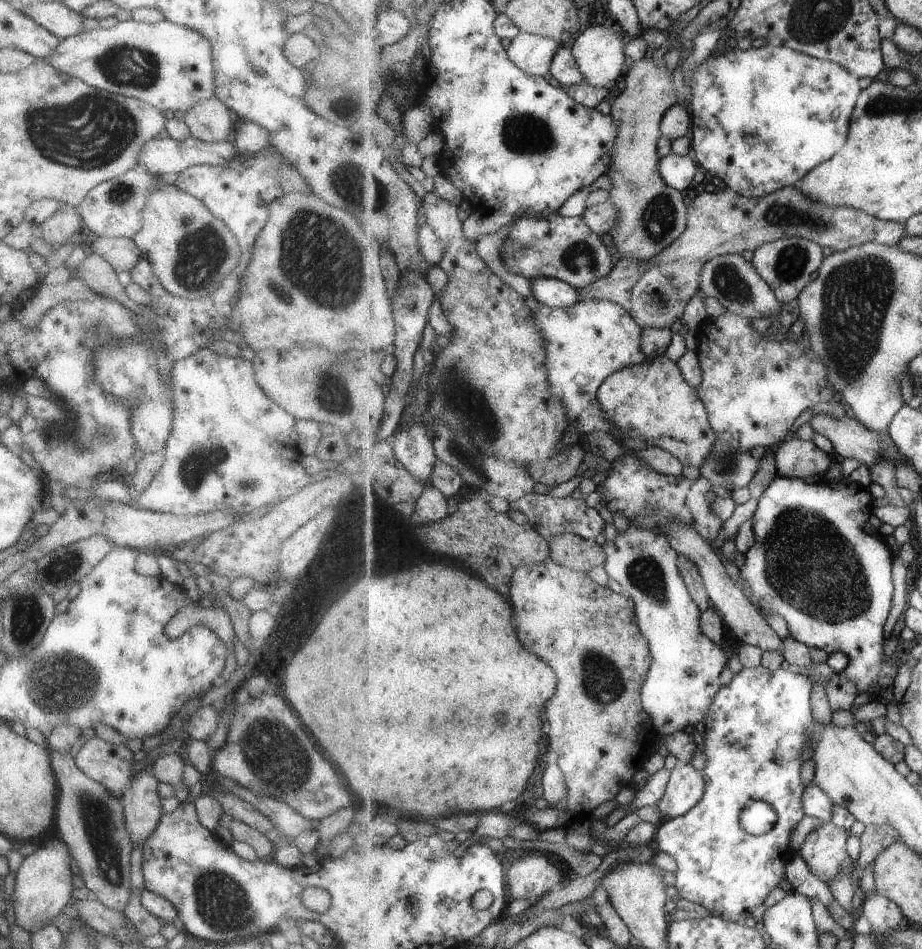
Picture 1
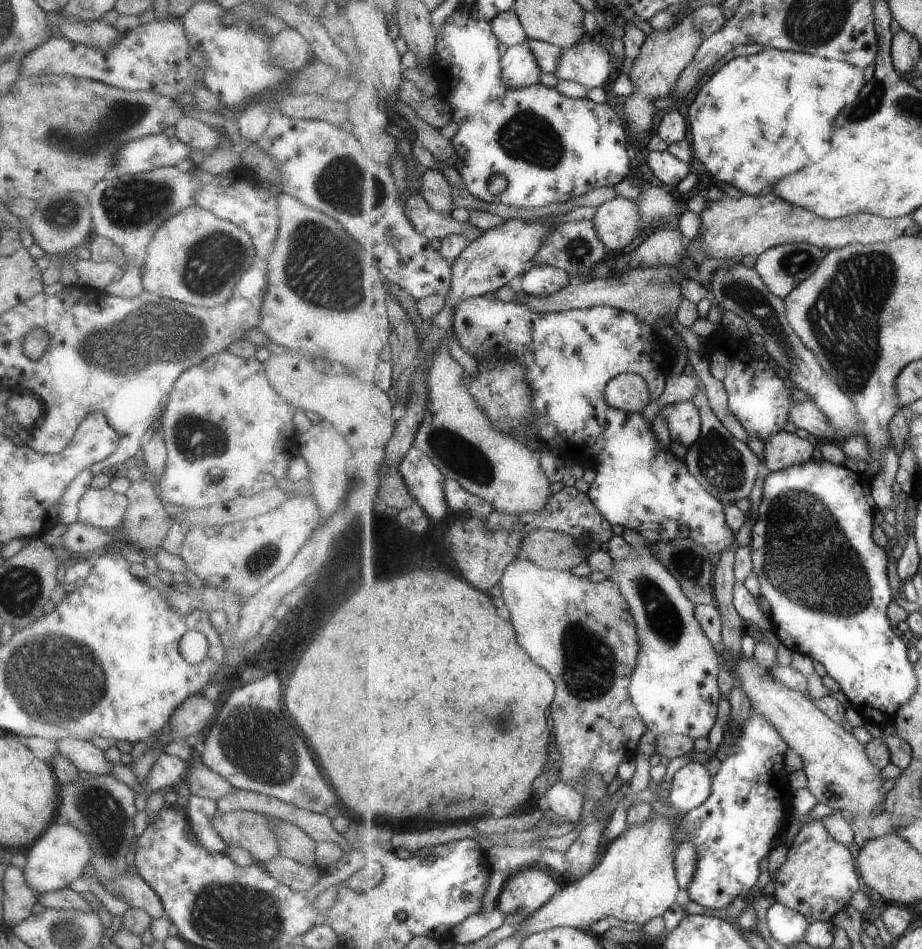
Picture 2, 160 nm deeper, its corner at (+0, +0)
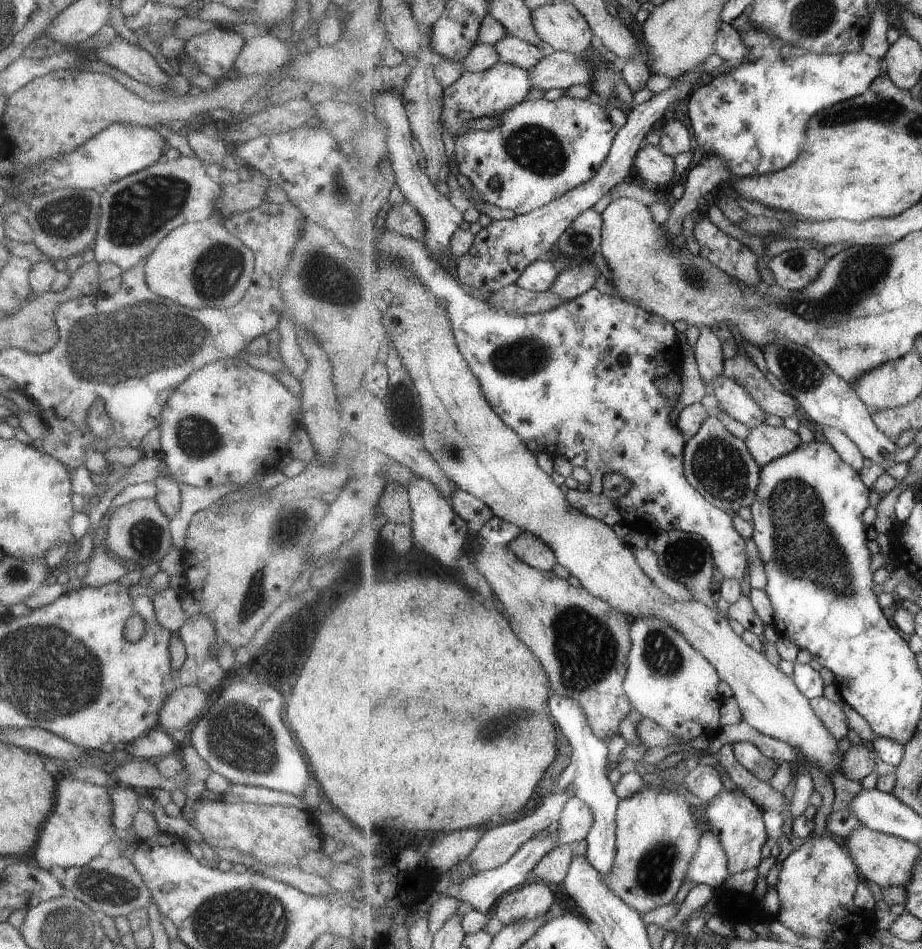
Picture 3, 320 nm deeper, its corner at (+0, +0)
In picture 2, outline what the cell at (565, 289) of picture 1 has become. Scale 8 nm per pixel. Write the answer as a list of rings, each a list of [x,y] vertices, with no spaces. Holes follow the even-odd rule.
[[[533,264],[522,276],[523,292],[542,297],[552,295],[573,282],[565,269],[548,264]]]

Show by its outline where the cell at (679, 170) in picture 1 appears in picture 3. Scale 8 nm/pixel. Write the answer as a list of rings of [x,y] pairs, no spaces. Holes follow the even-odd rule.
[[[646,144],[638,152],[634,168],[643,180],[656,185],[662,185],[677,178],[677,175],[675,177],[675,160],[657,145]]]

